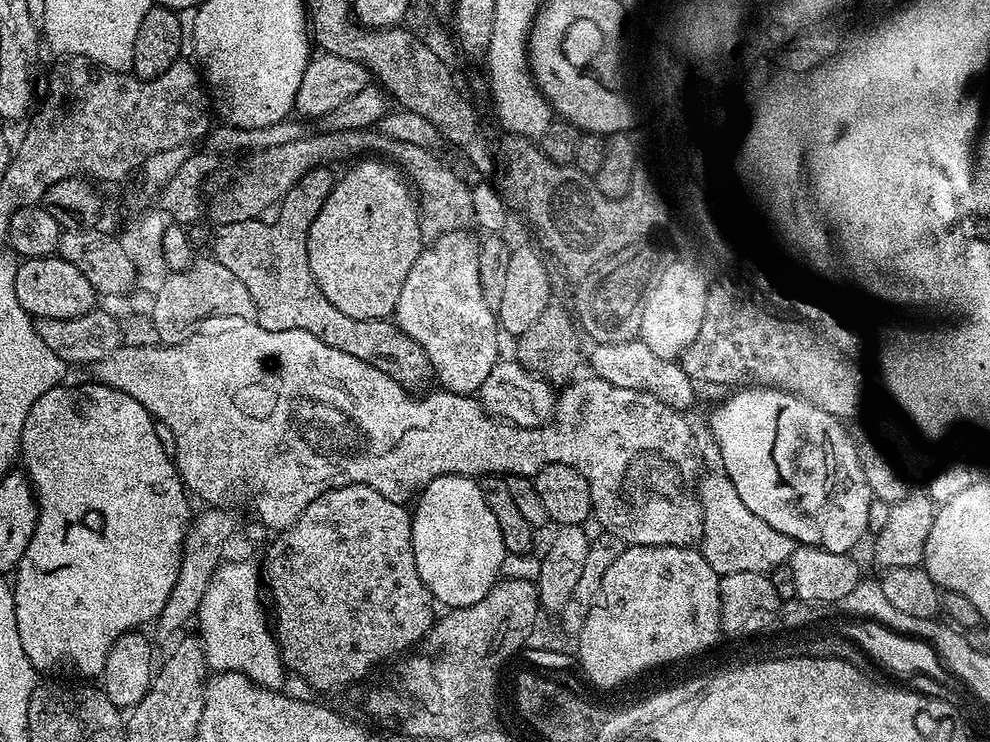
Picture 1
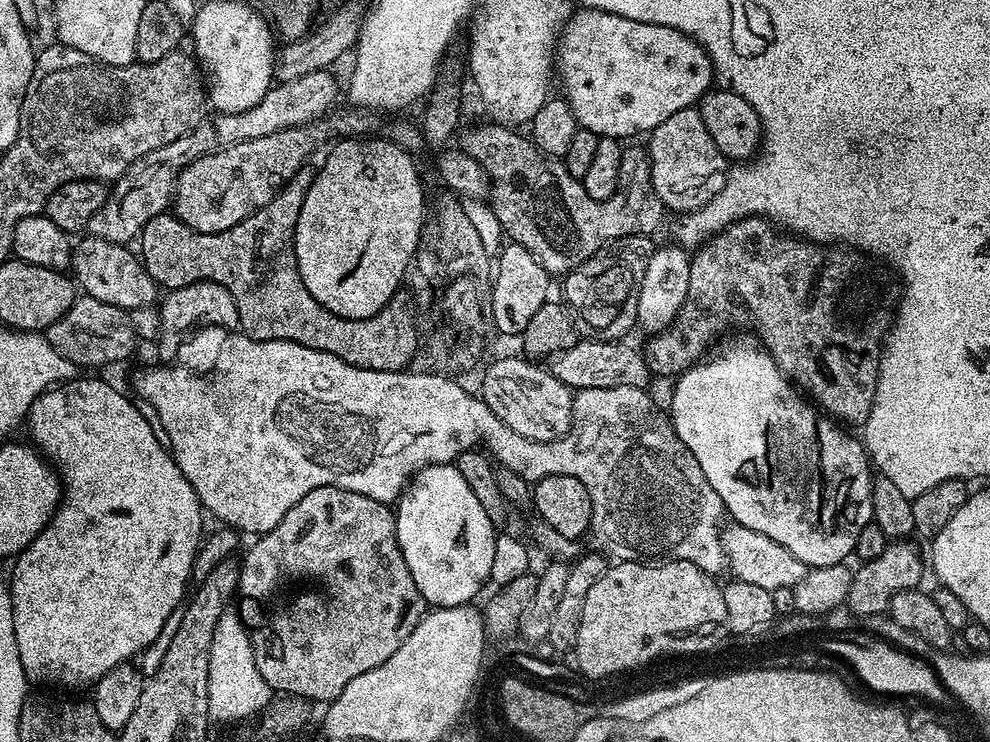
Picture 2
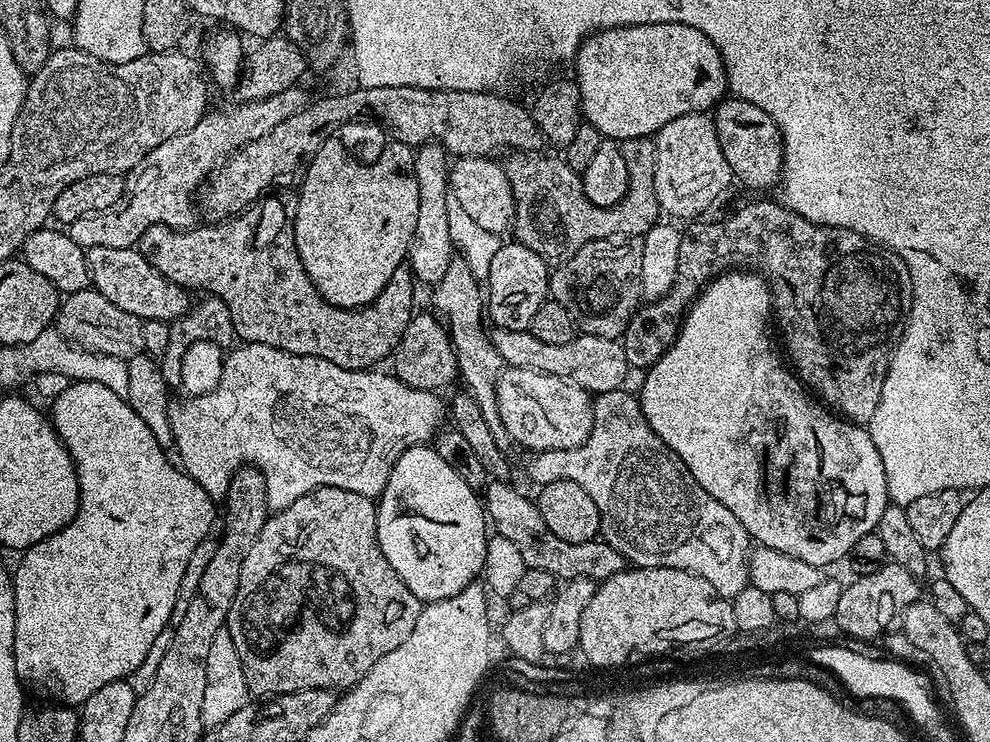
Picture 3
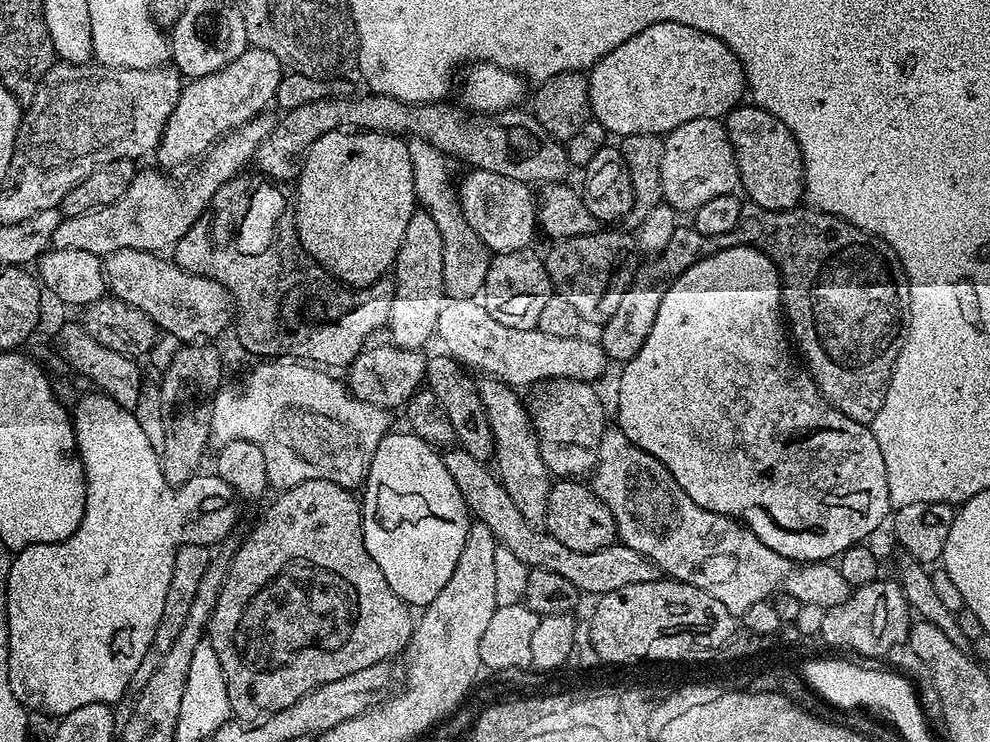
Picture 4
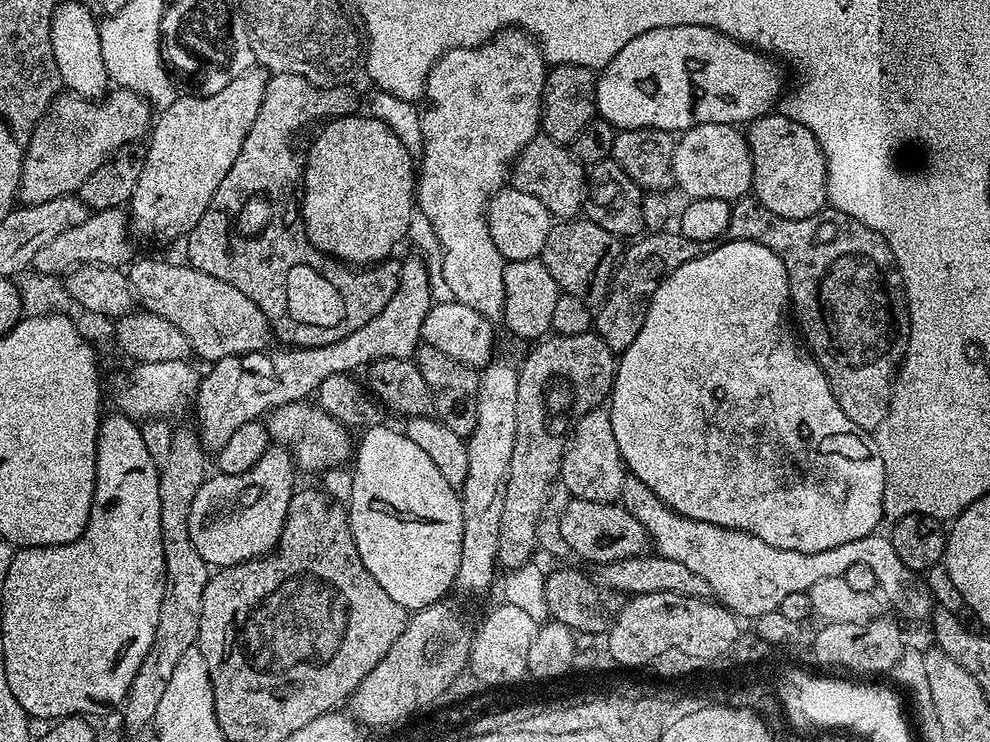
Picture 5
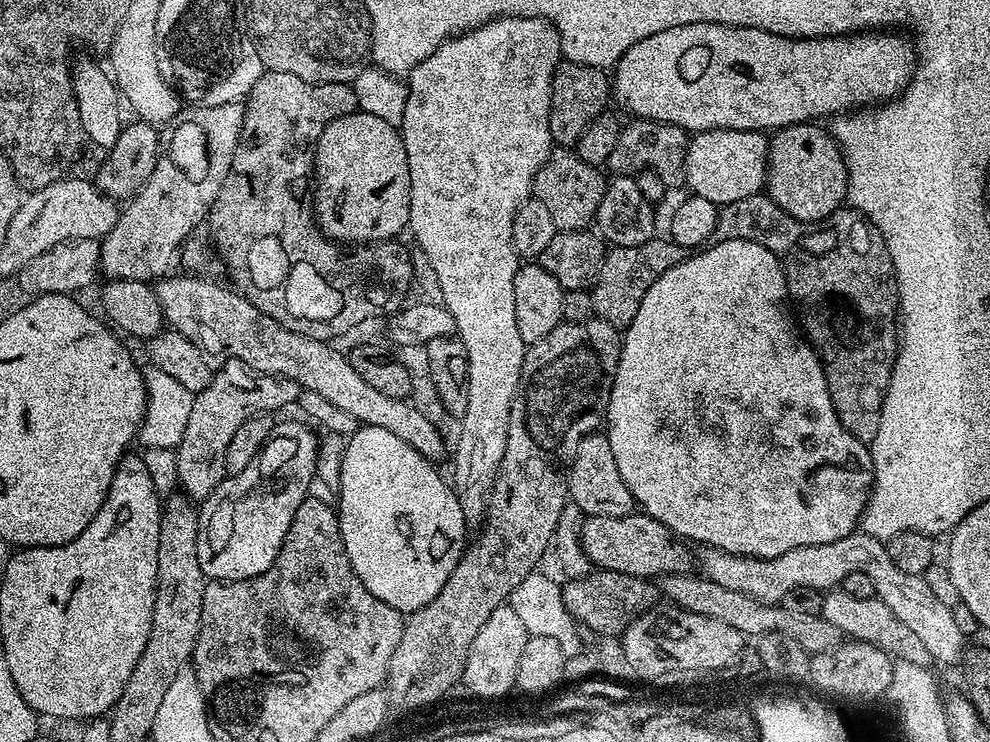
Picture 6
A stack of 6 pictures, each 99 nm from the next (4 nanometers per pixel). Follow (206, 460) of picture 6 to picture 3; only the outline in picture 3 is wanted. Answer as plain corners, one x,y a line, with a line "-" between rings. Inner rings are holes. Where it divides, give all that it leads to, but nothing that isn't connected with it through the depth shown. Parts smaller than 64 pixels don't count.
438,142
421,145
415,153
415,181
418,182
418,219
414,238
408,248
408,266
420,283
435,284
441,280
453,261
454,243
448,227
449,191
448,153
-
447,159
447,160
446,160

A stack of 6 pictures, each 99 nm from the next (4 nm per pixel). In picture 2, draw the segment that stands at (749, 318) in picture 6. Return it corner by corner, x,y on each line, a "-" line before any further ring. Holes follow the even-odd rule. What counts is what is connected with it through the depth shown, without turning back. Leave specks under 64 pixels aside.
751,335
748,336
740,336
737,340
722,345
720,349
717,347
715,349
716,356
709,355
707,358
701,359
675,377
676,389
672,392
672,412
670,411
672,428
678,434
680,441
692,451
692,456
698,462
698,466
702,466
702,474
706,474
706,482
710,482
710,486
714,490
718,490
718,498
722,498
727,515
735,523
746,526
750,530
758,530
758,534
766,534
766,538
774,538
774,542
786,546
786,550
790,550
790,554
794,554
794,558
798,558
809,569
847,561
849,559
847,556
853,555
854,538
859,534
861,527
859,523
852,524
852,516
858,520
857,522
860,522
871,517
872,514
874,472
870,467
870,457
863,443
857,437
855,440
850,433
843,432
843,430
848,430
841,427
835,419
825,415
823,411
813,407
797,391
792,381
777,368
772,360
772,355

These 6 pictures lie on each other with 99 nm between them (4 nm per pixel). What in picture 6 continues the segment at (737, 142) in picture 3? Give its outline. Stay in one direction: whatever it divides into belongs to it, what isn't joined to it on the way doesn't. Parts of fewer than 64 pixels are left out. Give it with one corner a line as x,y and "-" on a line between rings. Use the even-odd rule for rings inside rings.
819,123
792,124
788,128
777,128
768,141
768,174
766,177
766,194
786,214
799,220
825,220
831,212
845,203
848,195
848,167
844,155
836,144
827,127
819,128

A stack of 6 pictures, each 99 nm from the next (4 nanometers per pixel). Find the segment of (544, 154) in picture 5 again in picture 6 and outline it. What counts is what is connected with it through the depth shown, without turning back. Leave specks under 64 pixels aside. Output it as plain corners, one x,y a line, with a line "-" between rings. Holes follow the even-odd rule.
556,150
538,170
532,190
535,199
540,200
550,210
556,229
561,232
578,232
587,229
595,221
605,183
605,173
597,165
582,162
582,158
578,158
575,151

